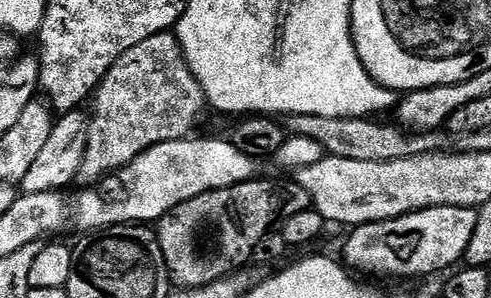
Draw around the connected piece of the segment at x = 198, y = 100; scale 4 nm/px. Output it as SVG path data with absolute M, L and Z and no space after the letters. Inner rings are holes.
M173 31L152 34L152 38L144 38L140 46L132 46L132 50L123 54L98 85L92 97L93 104L94 113L88 116L86 153L80 171L81 179L86 179L86 182L97 182L103 176L120 171L125 164L144 154L144 150L160 142L187 139L202 116L202 108L207 107L206 95L198 85L198 79L190 73L182 47L178 45L178 37Z

